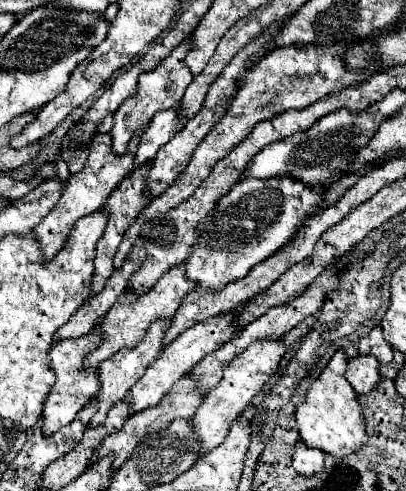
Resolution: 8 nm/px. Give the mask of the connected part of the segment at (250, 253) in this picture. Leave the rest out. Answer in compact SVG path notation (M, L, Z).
M248 178L248 182L234 184L232 190L222 196L208 212L206 220L198 224L196 244L192 244L190 256L182 262L186 278L194 282L198 292L220 292L228 282L244 278L250 268L270 258L294 236L294 230L300 226L300 222L310 214L316 204L320 204L322 194L324 190L320 190L320 194L316 194L314 190L304 190L304 186L300 186L300 182L292 182L292 178L274 178L272 182L256 182Z

